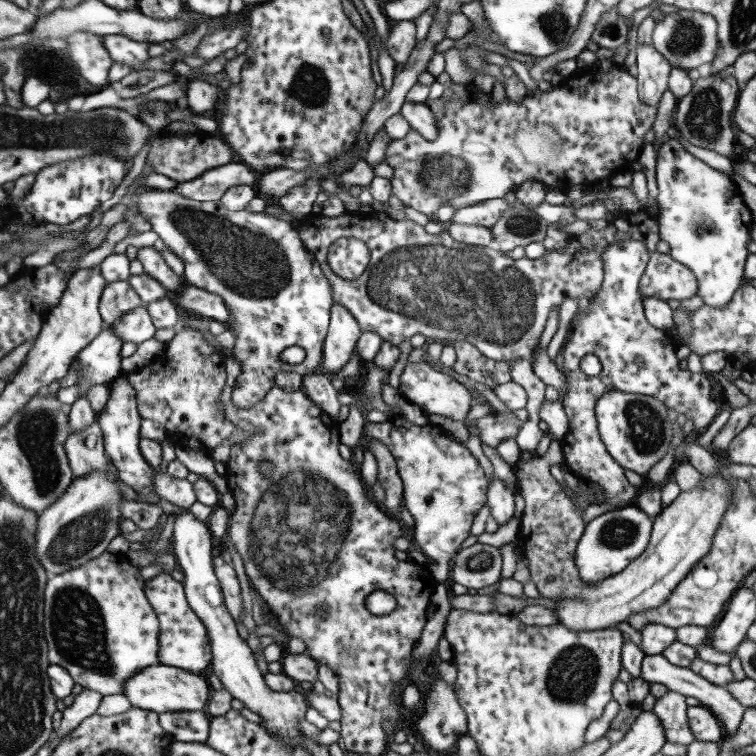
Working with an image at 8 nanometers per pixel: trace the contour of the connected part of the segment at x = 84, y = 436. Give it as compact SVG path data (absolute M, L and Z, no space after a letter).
M98 422L80 433L70 432L64 443L64 450L74 478L88 476L92 471L104 471L104 474L117 476L106 455L104 435Z

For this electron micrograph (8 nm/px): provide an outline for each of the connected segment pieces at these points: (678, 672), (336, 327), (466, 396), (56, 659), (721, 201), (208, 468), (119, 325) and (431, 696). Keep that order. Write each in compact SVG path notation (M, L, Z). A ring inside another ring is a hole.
M645 655L641 671L640 677L646 682L664 684L670 691L680 694L682 697L694 697L700 701L701 706L706 706L722 722L727 736L733 736L737 732L746 708L723 686L708 682L708 680L695 673L690 667L684 668L672 664L664 655Z
M340 303L331 306L331 319L323 348L323 362L316 373L335 376L356 351L361 335L356 317Z
M424 361L407 364L404 367L400 375L398 390L410 402L420 406L426 414L436 414L455 421L464 422L466 415L471 411L471 404L473 404L473 396L462 383Z
M105 551L100 557L86 562L74 569L68 569L66 572L51 575L45 586L44 593L44 608L43 608L43 627L45 632L46 644L48 644L48 658L50 664L56 664L65 668L68 674L74 679L74 682L81 684L83 688L88 690L95 690L103 697L111 695L124 695L124 685L129 678L138 674L143 668L149 666L160 665L159 659L159 636L160 636L160 623L157 614L154 612L147 594L144 592L145 578L141 575L139 568L132 566L125 555L111 554Z
M676 137L664 139L656 148L659 236L670 245L668 254L674 260L686 265L697 276L697 295L705 304L716 308L725 307L746 281L745 262L749 255L746 246L754 225L752 211L746 206L737 184L731 177L694 157L682 147Z
M176 449L176 460L180 460L186 469L200 478L206 479L218 491L218 499L221 501L223 493L227 491L225 476L220 476L214 466L214 461L210 454L202 451Z
M146 304L140 305L127 312L110 328L123 340L123 342L141 342L150 340L157 328L152 322Z
M442 677L435 679L431 684L428 696L424 698L424 712L420 716L418 715L416 721L416 728L424 740L423 742L429 746L429 752L435 755L450 754L454 750L454 746L457 746L459 736L468 732L467 716L456 698L454 690L454 685L448 684Z

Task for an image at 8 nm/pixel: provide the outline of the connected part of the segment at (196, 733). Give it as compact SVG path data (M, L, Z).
M184 710L159 715L160 726L171 736L172 742L204 743L209 737L211 719L205 710Z

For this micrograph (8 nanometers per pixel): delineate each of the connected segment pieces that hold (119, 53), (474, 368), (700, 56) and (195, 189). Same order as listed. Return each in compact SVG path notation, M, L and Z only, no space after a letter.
M107 34L101 39L113 62L132 68L132 72L144 69L145 62L150 58L150 55L148 55L149 43L119 34Z
M462 341L452 342L457 354L452 369L458 374L468 376L470 380L486 384L494 389L499 384L512 381L509 362L495 361L486 358L473 344Z
M678 9L676 14L666 14L662 21L656 22L652 42L653 47L671 64L671 68L696 70L702 64L712 62L716 56L719 48L716 19L706 13Z
M232 161L211 168L194 180L178 183L171 191L181 194L184 198L191 198L200 202L218 201L230 187L256 186L260 175L262 174L252 170L242 162Z

